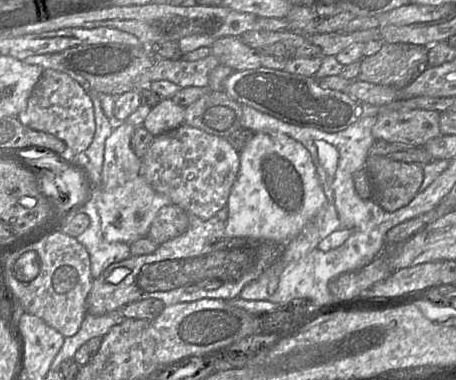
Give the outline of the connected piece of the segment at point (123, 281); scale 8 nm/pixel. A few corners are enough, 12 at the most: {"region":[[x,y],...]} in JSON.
{"region":[[186,232],[93,279],[87,313],[229,301],[288,242]]}

